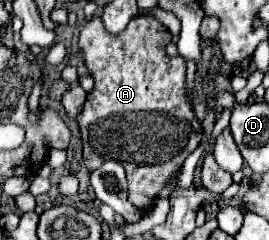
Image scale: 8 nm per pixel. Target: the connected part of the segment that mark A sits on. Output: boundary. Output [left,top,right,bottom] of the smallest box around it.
[76,16,202,212]

